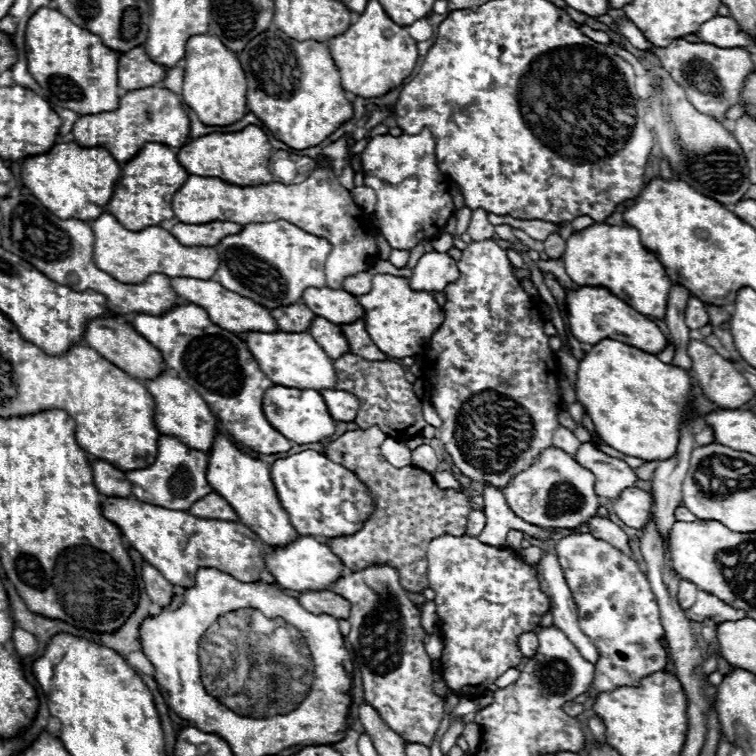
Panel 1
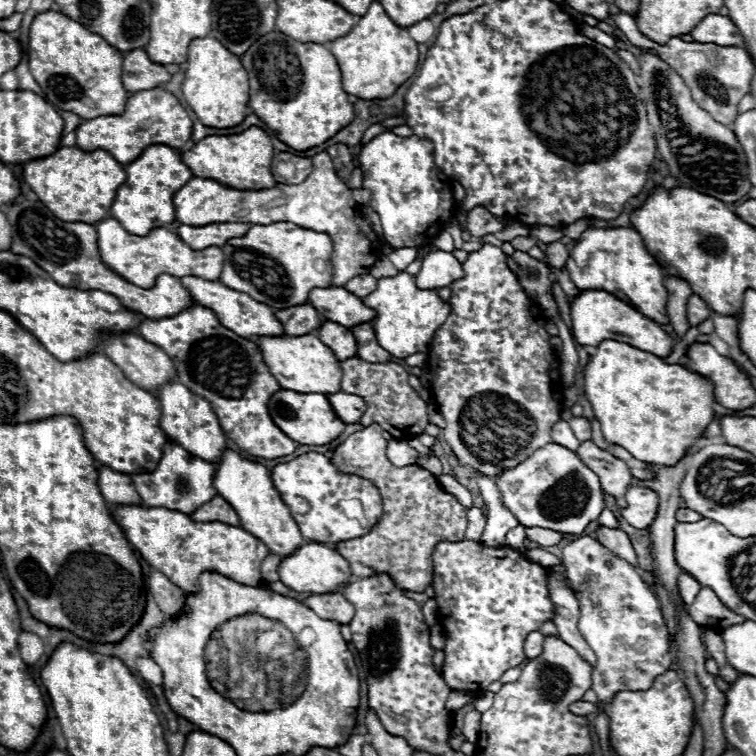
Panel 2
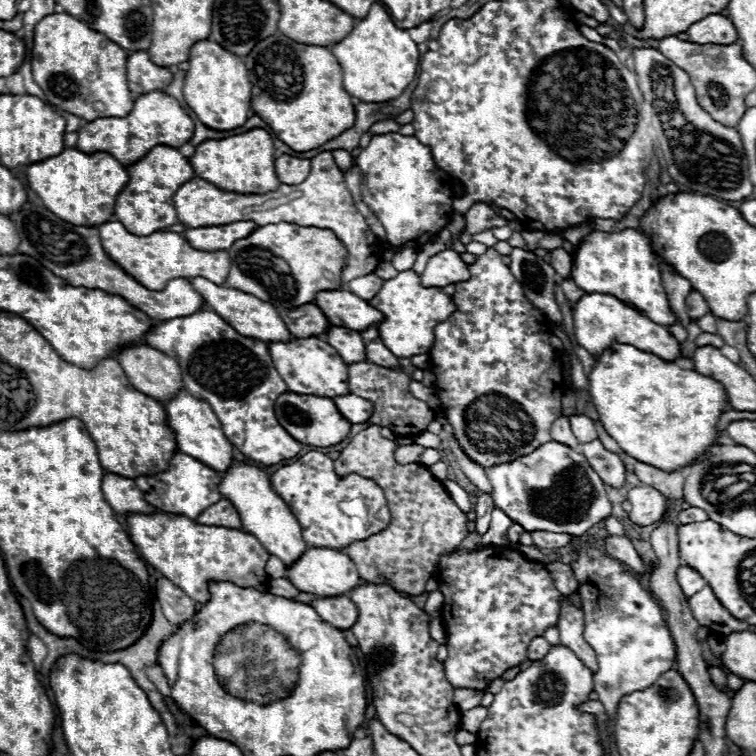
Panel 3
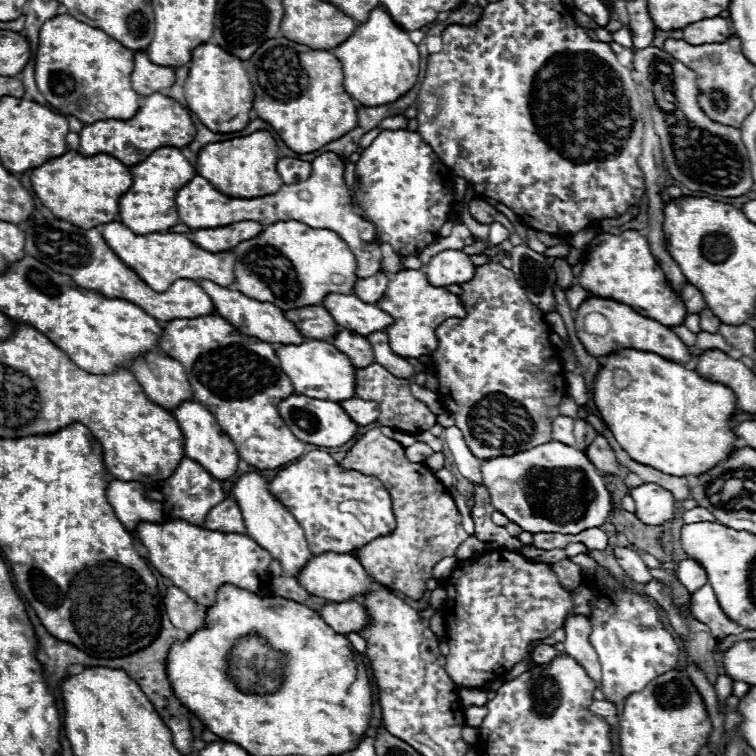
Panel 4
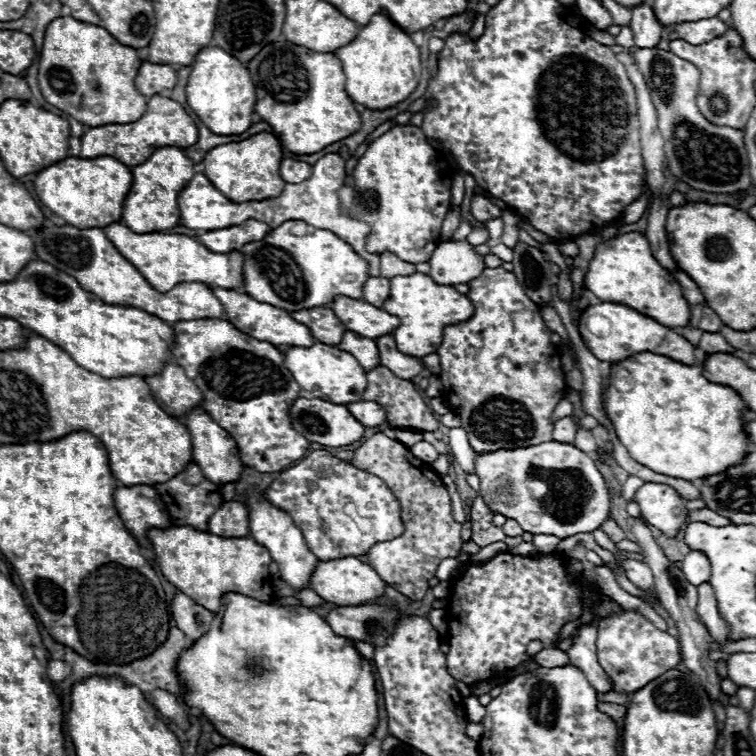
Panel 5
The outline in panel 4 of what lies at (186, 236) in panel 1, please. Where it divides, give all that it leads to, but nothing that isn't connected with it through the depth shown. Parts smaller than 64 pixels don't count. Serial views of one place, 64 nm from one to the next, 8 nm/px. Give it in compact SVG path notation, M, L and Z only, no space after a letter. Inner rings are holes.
M244 220L222 228L202 228L190 234L190 240L208 252L228 252L248 238L256 238L264 226L256 220Z

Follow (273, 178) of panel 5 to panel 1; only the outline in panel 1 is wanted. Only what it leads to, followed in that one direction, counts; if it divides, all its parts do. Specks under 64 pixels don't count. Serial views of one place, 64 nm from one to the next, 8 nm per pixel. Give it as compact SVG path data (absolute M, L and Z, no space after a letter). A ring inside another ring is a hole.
M246 126L240 132L232 134L206 134L200 136L178 150L178 162L196 176L202 178L220 178L234 186L260 186L272 182L272 174L268 170L268 162L272 156L272 148L268 136L258 126Z

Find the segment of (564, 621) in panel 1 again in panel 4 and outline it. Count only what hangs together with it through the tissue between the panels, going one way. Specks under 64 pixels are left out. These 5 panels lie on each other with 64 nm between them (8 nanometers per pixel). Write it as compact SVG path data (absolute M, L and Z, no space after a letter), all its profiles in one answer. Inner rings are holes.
M568 616L564 622L564 630L566 630L566 654L576 658L576 662L580 662L580 666L584 666L584 670L588 670L588 676L594 680L596 686L602 684L602 672L600 672L600 662L598 656L588 640L590 632L592 632L592 624L588 622L586 616Z

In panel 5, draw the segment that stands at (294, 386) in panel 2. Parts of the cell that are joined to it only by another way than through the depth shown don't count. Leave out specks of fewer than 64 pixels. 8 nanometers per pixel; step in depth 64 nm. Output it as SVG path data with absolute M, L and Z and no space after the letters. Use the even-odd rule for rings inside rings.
M322 342L310 346L310 348L302 348L302 346L288 348L284 366L292 372L292 376L300 384L302 392L306 392L308 396L314 396L314 398L328 400L332 404L346 406L350 402L360 402L362 394L366 390L366 384L368 384L366 370L358 364L358 360L352 354L348 354L340 348L322 344Z

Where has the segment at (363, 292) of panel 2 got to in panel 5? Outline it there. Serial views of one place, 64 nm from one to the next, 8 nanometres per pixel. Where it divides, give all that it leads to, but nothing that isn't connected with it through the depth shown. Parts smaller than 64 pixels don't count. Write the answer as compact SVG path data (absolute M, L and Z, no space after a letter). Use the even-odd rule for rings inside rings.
M368 278L364 284L364 300L372 302L372 306L382 306L390 294L390 280L388 278Z

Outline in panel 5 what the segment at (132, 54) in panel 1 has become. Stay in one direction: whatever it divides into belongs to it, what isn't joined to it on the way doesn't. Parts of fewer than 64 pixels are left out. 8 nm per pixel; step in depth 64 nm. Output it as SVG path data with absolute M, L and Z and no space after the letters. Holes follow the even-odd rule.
M142 62L140 72L136 76L136 88L144 96L154 96L154 94L162 94L162 90L174 88L176 80L178 80L178 76L172 66Z

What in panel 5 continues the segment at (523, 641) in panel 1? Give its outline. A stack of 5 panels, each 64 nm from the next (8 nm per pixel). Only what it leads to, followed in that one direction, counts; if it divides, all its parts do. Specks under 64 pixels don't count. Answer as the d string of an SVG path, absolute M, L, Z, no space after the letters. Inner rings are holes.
M544 648L536 654L536 664L542 668L552 668L552 666L566 666L570 662L568 654L560 648Z

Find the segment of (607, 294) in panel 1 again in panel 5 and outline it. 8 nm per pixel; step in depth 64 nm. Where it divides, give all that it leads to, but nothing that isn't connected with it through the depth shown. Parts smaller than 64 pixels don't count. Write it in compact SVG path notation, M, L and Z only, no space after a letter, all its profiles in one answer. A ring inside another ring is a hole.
M600 302L600 304L594 304L590 306L588 310L584 310L584 316L592 316L592 314L598 314L598 316L604 316L608 322L610 322L610 332L602 338L602 336L596 336L592 334L590 330L588 332L582 332L580 328L580 334L588 346L588 350L598 358L598 360L606 360L606 362L620 362L624 358L630 358L632 354L640 354L640 352L652 352L652 354L660 354L660 356L668 356L680 364L686 364L686 366L692 366L694 364L694 346L680 334L676 334L672 328L666 328L662 324L658 324L654 318L650 316L644 316L628 306L622 306L622 304L614 304L614 302Z

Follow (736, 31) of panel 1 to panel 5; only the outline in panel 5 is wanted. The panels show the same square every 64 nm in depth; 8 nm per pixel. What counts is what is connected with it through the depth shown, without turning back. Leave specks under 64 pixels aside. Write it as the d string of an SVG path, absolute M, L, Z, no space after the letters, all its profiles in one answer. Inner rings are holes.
M704 18L698 22L682 22L682 24L674 24L670 26L672 32L678 34L678 38L684 38L686 42L708 42L720 34L726 32L726 22L722 22L720 18Z

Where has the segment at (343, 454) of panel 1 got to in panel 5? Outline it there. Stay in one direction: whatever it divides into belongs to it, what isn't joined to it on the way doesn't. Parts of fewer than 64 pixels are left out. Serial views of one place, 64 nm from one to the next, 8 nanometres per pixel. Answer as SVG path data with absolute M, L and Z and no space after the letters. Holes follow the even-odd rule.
M376 432L354 452L352 466L374 474L388 484L388 488L400 500L406 528L400 538L374 544L366 554L368 564L386 584L394 586L412 600L422 600L428 590L428 580L436 574L438 564L444 558L456 558L462 548L462 526L452 518L450 496L442 478L429 464L414 458L402 442L392 440L382 432Z

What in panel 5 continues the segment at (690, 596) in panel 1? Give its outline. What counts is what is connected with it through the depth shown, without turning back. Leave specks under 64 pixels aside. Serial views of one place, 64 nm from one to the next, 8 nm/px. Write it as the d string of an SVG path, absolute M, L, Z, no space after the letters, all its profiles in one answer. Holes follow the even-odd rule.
M690 550L686 558L682 560L682 572L694 586L700 586L702 582L708 582L710 578L710 562L708 556L700 550Z

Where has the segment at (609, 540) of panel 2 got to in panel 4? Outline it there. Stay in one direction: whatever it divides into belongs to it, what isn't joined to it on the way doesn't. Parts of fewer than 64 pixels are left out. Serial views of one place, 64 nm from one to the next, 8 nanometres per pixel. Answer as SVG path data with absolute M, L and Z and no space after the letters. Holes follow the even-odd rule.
M612 546L614 548L614 556L618 558L618 564L624 568L624 572L628 574L628 578L636 584L644 584L644 582L650 582L652 580L652 574L650 574L650 568L642 562L642 558L630 550L630 548L618 548L618 546Z

